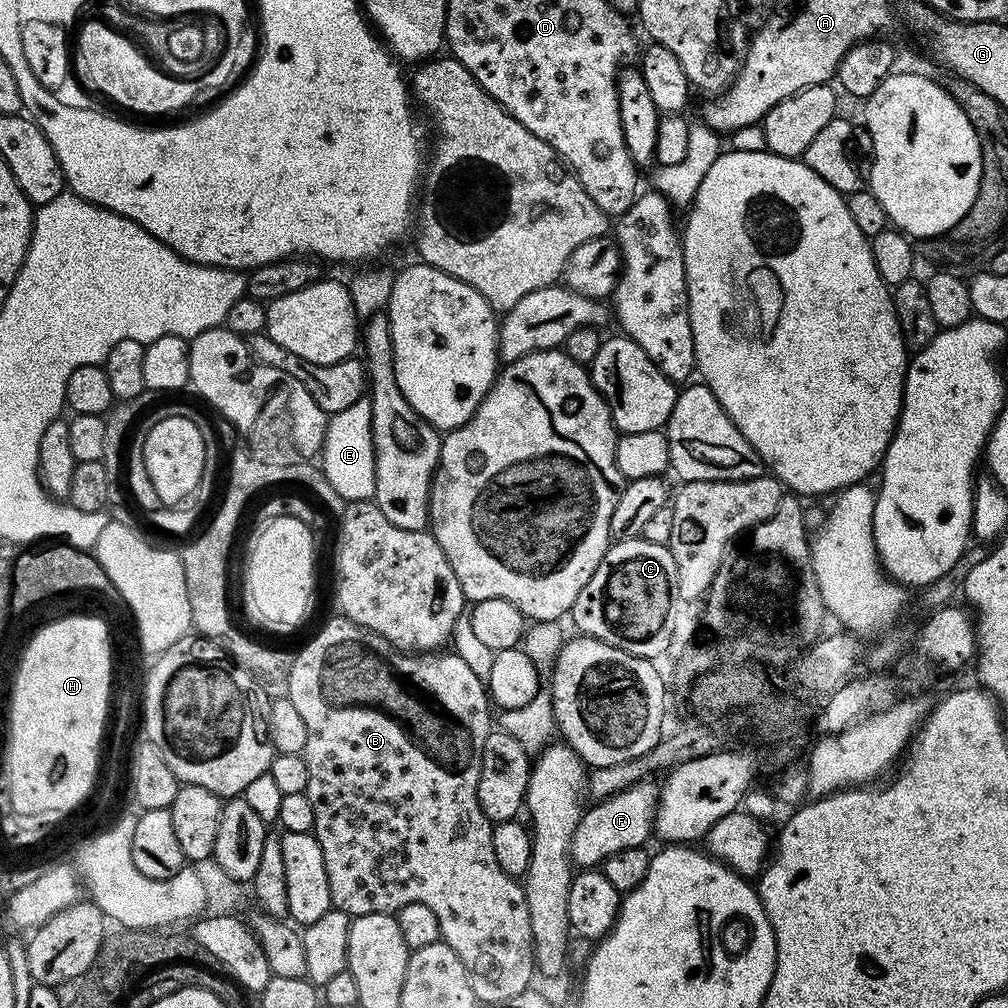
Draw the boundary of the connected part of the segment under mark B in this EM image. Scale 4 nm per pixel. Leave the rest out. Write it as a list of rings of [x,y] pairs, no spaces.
[[[336,614],[333,620],[328,620],[320,628],[320,633],[305,646],[299,653],[298,651],[292,657],[292,665],[290,666],[290,686],[288,687],[288,695],[286,697],[290,702],[294,702],[294,707],[298,710],[303,724],[306,726],[306,746],[302,753],[306,762],[306,770],[310,774],[310,782],[306,782],[306,795],[310,798],[310,807],[314,809],[314,826],[312,832],[316,837],[318,846],[322,846],[322,862],[326,862],[326,878],[330,882],[330,898],[332,906],[344,912],[348,917],[355,918],[362,914],[374,914],[375,912],[391,912],[393,914],[400,911],[402,906],[410,906],[410,902],[422,902],[422,906],[430,906],[430,910],[434,910],[435,916],[438,918],[438,926],[440,927],[440,938],[443,943],[450,946],[450,950],[454,950],[454,954],[458,954],[458,958],[462,962],[462,966],[466,966],[466,978],[470,978],[470,990],[473,997],[477,1001],[480,1000],[484,1004],[502,1004],[507,1005],[509,1000],[514,998],[516,994],[531,989],[533,987],[532,976],[534,977],[534,961],[532,959],[532,935],[530,934],[530,910],[526,906],[526,894],[524,893],[524,884],[519,879],[510,874],[506,874],[506,870],[502,870],[502,866],[498,866],[498,858],[494,858],[494,842],[492,841],[493,821],[486,818],[486,814],[482,814],[482,806],[478,802],[478,778],[482,770],[482,746],[486,746],[486,738],[494,731],[494,716],[488,713],[490,709],[490,697],[488,695],[485,681],[480,680],[479,676],[466,666],[466,662],[460,656],[453,654],[448,650],[440,650],[435,654],[413,654],[405,652],[394,647],[386,638],[382,638],[376,632],[372,632],[368,628],[358,626],[352,620],[344,619],[343,615]]]

